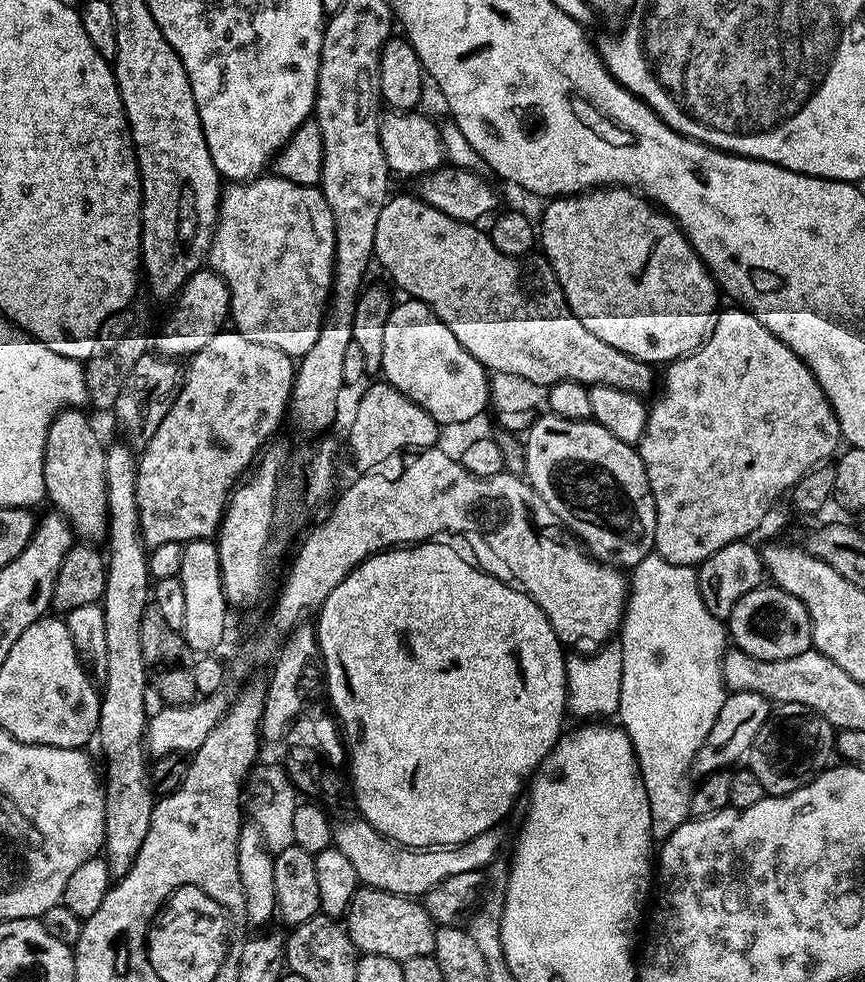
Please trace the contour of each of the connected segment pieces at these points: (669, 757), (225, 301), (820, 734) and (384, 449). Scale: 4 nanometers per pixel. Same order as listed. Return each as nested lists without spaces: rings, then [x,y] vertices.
[[[658,555],[647,556],[638,562],[636,568],[630,572],[630,595],[624,609],[624,623],[620,626],[618,643],[622,650],[622,698],[620,699],[620,710],[618,713],[619,723],[636,751],[636,760],[640,763],[640,773],[646,786],[648,801],[650,802],[650,814],[652,818],[652,834],[657,841],[663,842],[667,836],[674,834],[678,826],[682,826],[692,816],[692,794],[694,791],[694,780],[688,775],[693,775],[696,763],[696,752],[706,742],[706,734],[710,734],[710,726],[718,718],[718,710],[722,710],[722,702],[726,695],[724,687],[724,675],[722,674],[722,662],[726,651],[726,628],[710,610],[706,610],[706,602],[702,602],[702,594],[698,590],[698,578],[696,568],[691,564],[675,564],[666,562]]]
[[[201,270],[193,274],[180,287],[172,313],[164,320],[160,333],[155,333],[154,348],[161,356],[169,358],[191,358],[196,355],[216,332],[221,331],[223,322],[230,313],[230,294],[224,279],[211,270]]]
[[[777,703],[748,749],[746,766],[762,782],[769,796],[785,796],[818,778],[833,763],[836,732],[832,723],[810,706]]]
[[[379,382],[380,384],[372,384],[360,396],[360,401],[356,404],[356,413],[352,416],[352,425],[348,428],[348,448],[352,451],[352,460],[360,467],[360,470],[376,470],[387,462],[391,456],[396,456],[399,452],[404,452],[407,448],[416,448],[412,450],[427,450],[437,447],[441,425],[436,423],[434,418],[430,418],[430,414],[426,414],[426,410],[422,410],[422,406],[418,406],[410,398],[406,398],[406,394],[398,391],[393,384],[387,382]]]

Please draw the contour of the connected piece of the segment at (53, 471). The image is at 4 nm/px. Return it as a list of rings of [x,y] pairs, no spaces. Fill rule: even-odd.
[[[66,408],[64,411],[57,414],[54,418],[54,422],[50,422],[48,433],[46,434],[46,446],[44,447],[44,494],[47,503],[50,502],[53,504],[51,507],[68,521],[69,527],[81,541],[100,542],[103,541],[108,535],[108,507],[106,506],[106,458],[104,457],[106,444],[105,441],[100,441],[99,434],[92,429],[91,422],[83,416],[84,414],[85,413],[79,408]]]

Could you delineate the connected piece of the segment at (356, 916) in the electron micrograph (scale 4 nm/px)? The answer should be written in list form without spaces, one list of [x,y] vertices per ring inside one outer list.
[[[361,886],[356,889],[346,913],[348,937],[364,956],[386,954],[401,962],[419,956],[431,956],[436,950],[437,923],[430,918],[419,899]]]

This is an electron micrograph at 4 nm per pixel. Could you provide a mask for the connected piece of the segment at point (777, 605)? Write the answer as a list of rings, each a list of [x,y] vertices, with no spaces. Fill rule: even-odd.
[[[775,586],[750,590],[728,615],[726,628],[735,647],[759,660],[789,660],[812,648],[812,623],[806,606]]]

